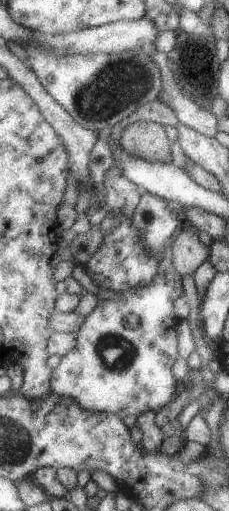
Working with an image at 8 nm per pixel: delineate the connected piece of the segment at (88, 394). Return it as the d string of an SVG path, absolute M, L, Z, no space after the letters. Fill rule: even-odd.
M173 263L165 275L157 275L150 284L122 292L117 299L99 301L77 334L77 347L62 357L60 365L53 371L53 391L61 397L72 399L84 410L94 414L113 414L123 419L138 418L148 411L158 413L168 407L185 385L174 373L174 365L181 357L178 333L181 319L176 313L176 301L185 295L184 285L183 276ZM132 313L140 317L135 329L126 325L126 315Z

